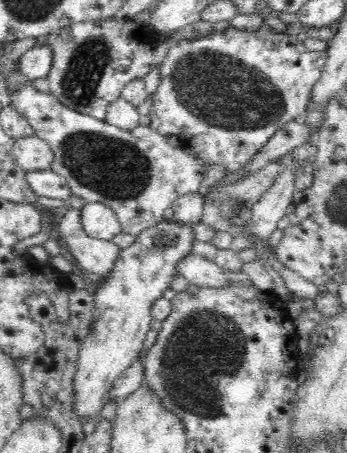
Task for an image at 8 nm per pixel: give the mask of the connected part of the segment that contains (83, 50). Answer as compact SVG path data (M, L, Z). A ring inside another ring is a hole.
M127 18L87 21L50 33L44 42L52 53L52 64L46 78L49 81L50 94L79 113L104 120L108 105L122 95L125 85L133 79L143 79L151 71L153 50L157 47L157 42L146 27L138 26Z

